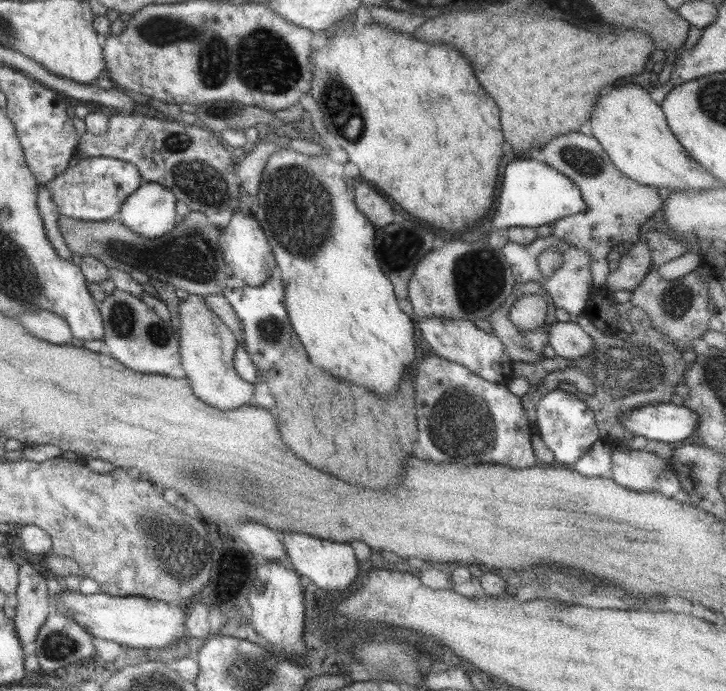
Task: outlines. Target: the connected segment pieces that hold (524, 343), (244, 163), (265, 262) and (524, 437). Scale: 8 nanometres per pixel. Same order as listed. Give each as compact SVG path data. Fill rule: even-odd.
M529 281L524 284L514 283L510 296L485 319L491 326L491 334L499 338L505 352L509 354L509 358L511 358L513 363L521 361L534 364L544 357L543 348L545 348L548 343L548 328L556 321L555 309L556 307L553 305L552 299L539 282ZM529 294L541 296L546 303L547 312L545 322L542 328L533 329L530 330L530 332L520 332L519 329L515 328L515 325L511 324L511 321L507 320L507 310L515 303L515 300L518 300L522 295Z
M259 142L259 144L251 150L251 154L246 154L241 159L236 160L235 174L239 179L239 186L241 186L249 196L255 196L255 194L257 194L259 176L261 176L265 158L279 149L281 148L275 146L275 144Z
M233 212L231 222L226 226L219 228L218 248L223 253L224 264L230 274L230 278L237 284L247 286L263 285L267 281L274 269L274 262L271 248L265 240L263 230L259 228L259 222L251 216L243 216L239 212Z
M431 354L416 361L414 382L414 406L417 438L415 444L439 463L455 463L460 466L477 464L505 465L514 469L526 469L535 464L531 446L531 424L520 398L511 394L506 385L489 382L476 376L457 362Z

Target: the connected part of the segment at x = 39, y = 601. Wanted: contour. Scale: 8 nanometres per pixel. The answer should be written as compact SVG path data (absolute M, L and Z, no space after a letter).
M21 564L17 569L18 584L16 591L15 635L19 637L21 646L35 640L39 627L45 622L49 613L49 594L46 578L33 564Z

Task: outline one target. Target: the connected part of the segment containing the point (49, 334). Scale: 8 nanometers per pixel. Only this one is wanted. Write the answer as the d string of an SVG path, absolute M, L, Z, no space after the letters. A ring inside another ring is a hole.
M39 309L23 310L15 318L17 318L35 338L46 340L57 345L71 342L72 336L69 326L65 324L65 321L61 317L57 317L51 312Z

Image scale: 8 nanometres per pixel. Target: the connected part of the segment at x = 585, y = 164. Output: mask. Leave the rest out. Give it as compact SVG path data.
M571 132L561 134L541 148L545 164L570 178L579 189L585 208L577 214L566 216L549 225L550 234L575 249L585 250L590 257L592 286L606 290L608 270L607 253L618 243L635 245L639 240L639 227L652 214L662 208L655 186L643 186L623 176L612 164L603 147L591 136Z

